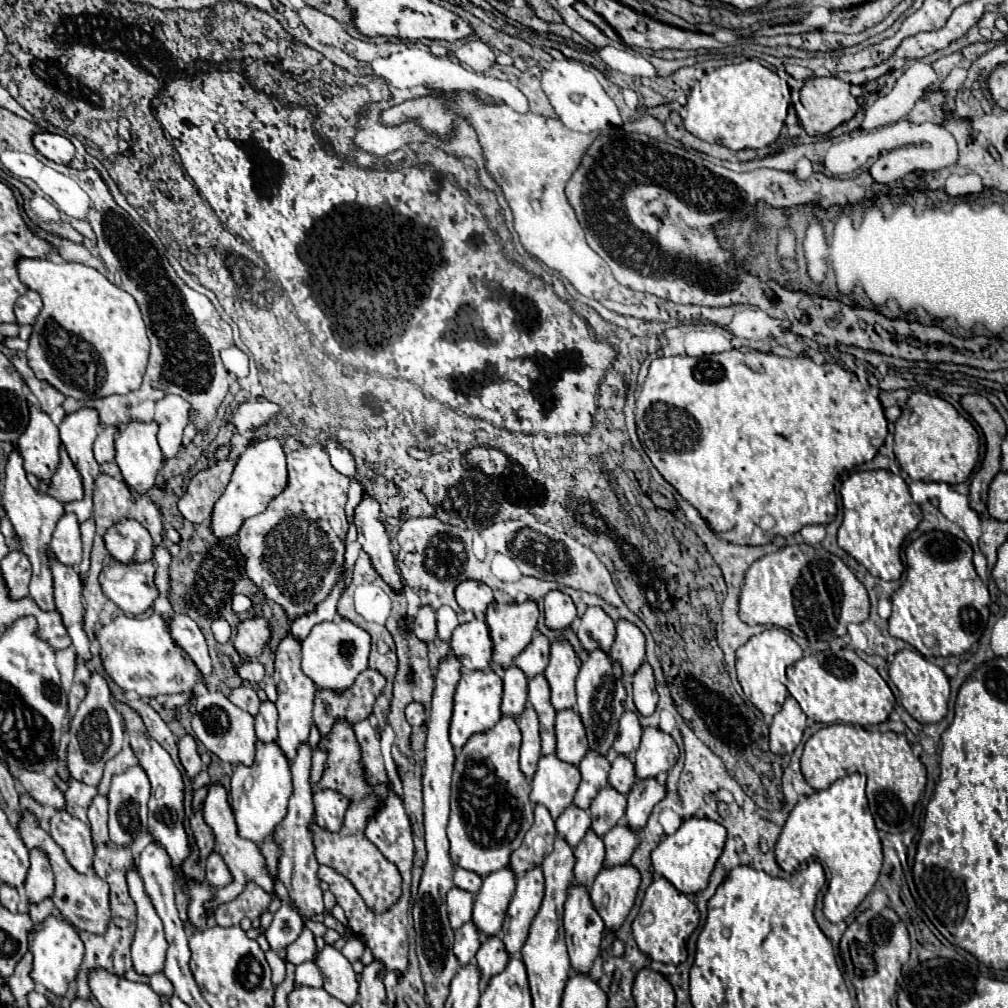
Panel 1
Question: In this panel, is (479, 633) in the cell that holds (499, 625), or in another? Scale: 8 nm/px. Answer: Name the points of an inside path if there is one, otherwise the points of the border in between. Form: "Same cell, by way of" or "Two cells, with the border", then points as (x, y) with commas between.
Two cells, with the border (485, 620), (488, 624), (488, 627), (490, 628), (490, 635), (492, 636), (493, 641), (492, 661), (494, 662), (494, 665)

